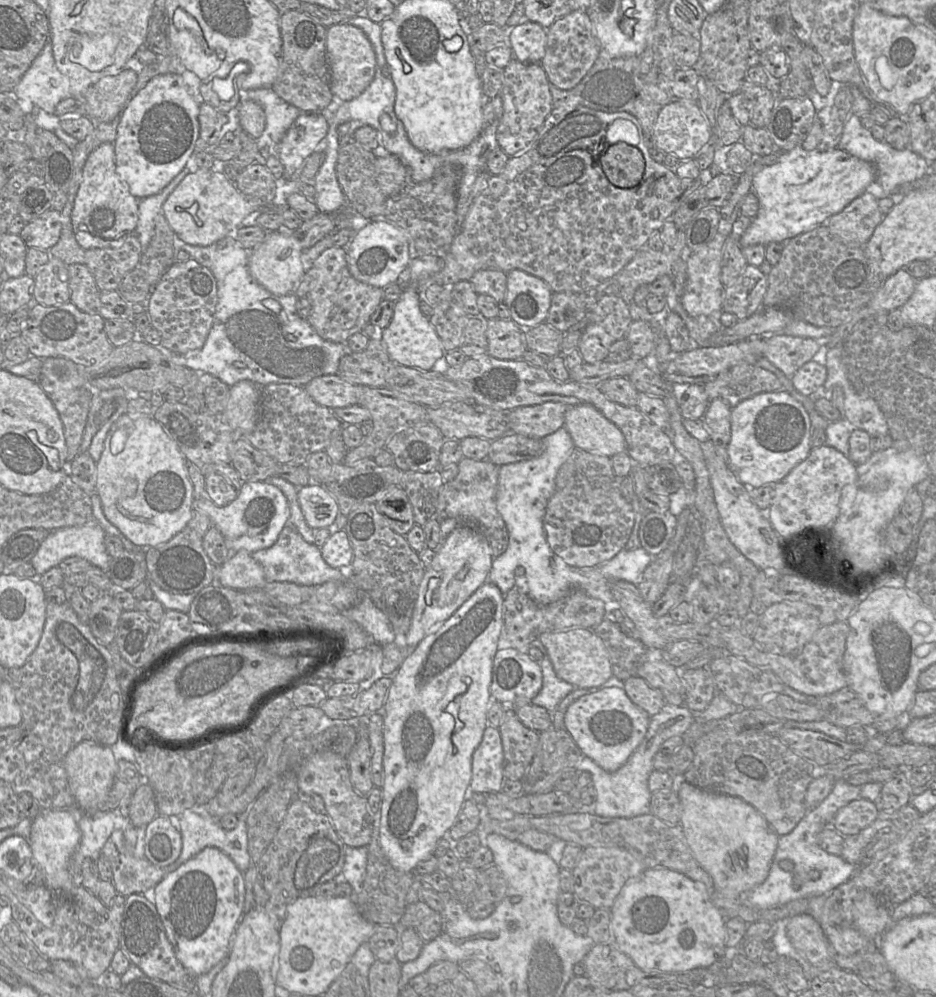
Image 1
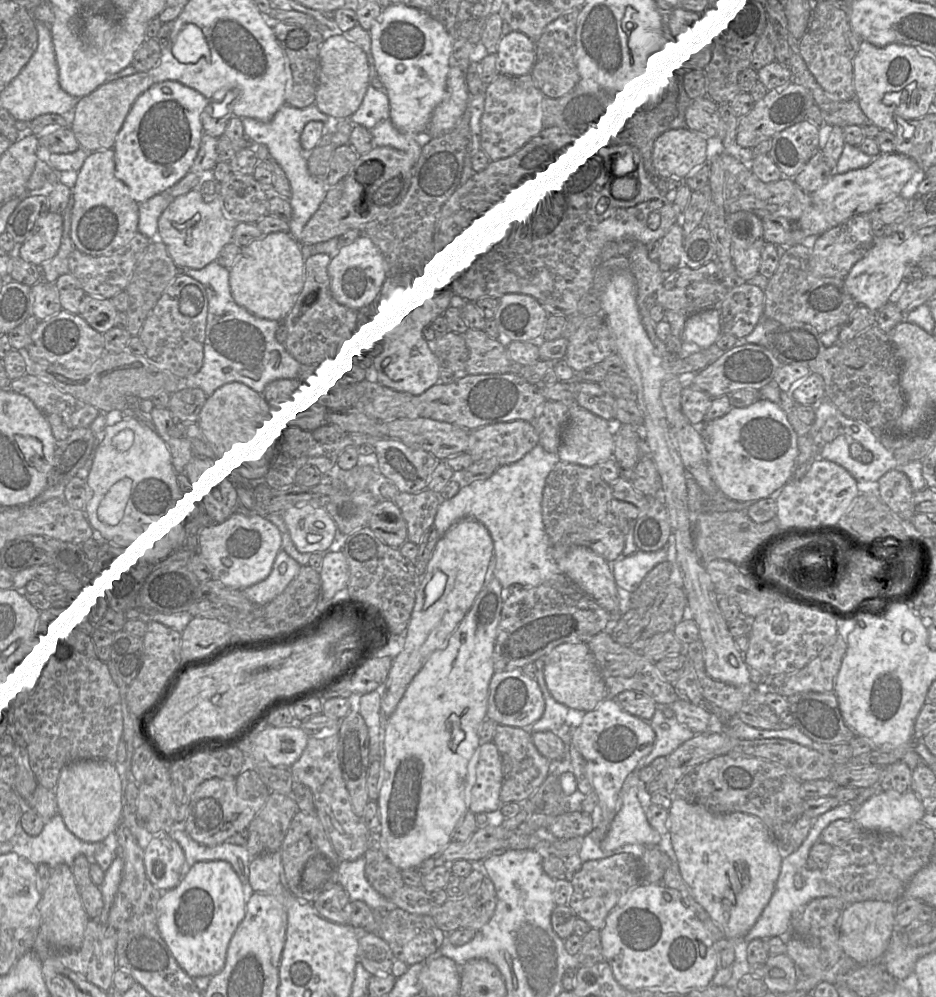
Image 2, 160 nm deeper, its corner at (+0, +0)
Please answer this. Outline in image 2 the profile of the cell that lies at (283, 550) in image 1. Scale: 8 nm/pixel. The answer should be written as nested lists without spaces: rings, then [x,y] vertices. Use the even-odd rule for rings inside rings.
[[[282,548],[278,551],[266,579],[242,589],[244,596],[255,606],[263,606],[279,596],[298,575],[301,564]]]

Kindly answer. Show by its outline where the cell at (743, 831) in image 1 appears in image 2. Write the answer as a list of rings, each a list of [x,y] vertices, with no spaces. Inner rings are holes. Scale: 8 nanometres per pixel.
[[[674,797],[669,809],[669,833],[682,878],[694,899],[723,930],[725,937],[743,938],[768,904],[780,873],[782,853],[779,844],[757,816],[733,812],[716,814],[702,805]]]

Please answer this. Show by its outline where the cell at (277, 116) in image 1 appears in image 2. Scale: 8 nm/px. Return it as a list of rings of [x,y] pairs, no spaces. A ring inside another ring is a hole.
[[[285,104],[269,121],[260,121],[250,117],[242,118],[244,134],[247,140],[254,144],[266,145],[269,150],[270,158],[279,164],[290,182],[291,197],[289,198],[289,202],[292,207],[292,217],[288,222],[289,233],[298,241],[303,229],[319,209],[329,190],[328,185],[325,183],[325,178],[313,177],[309,173],[307,152],[302,148],[300,142],[301,133],[306,124],[310,121],[323,122],[324,135],[319,145],[324,145],[336,132],[339,121],[345,120],[346,119],[338,120],[324,114],[317,108],[316,104],[304,109],[298,109]]]

